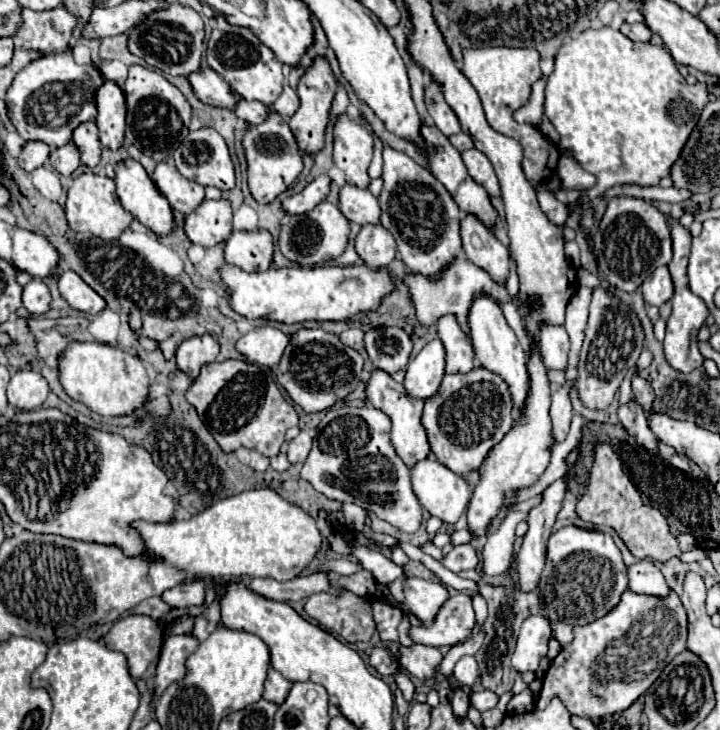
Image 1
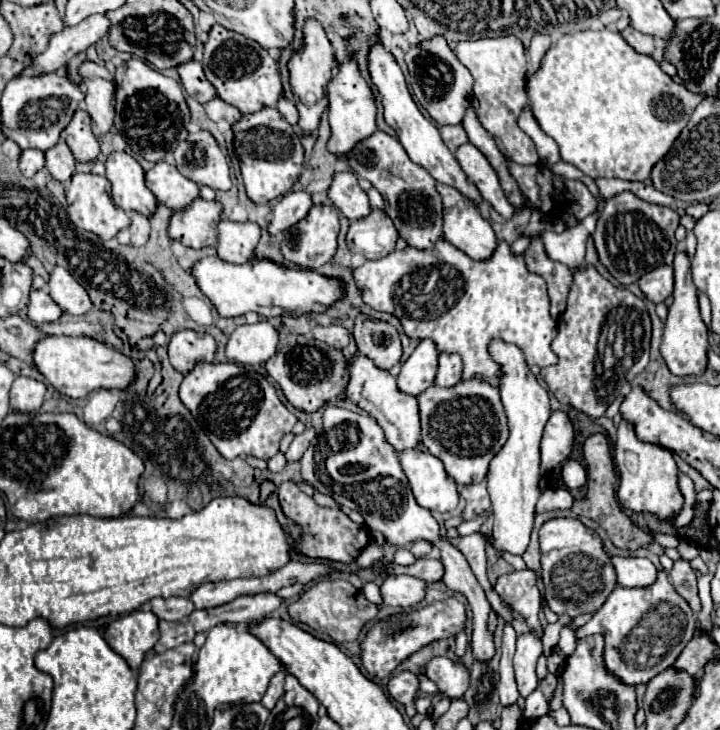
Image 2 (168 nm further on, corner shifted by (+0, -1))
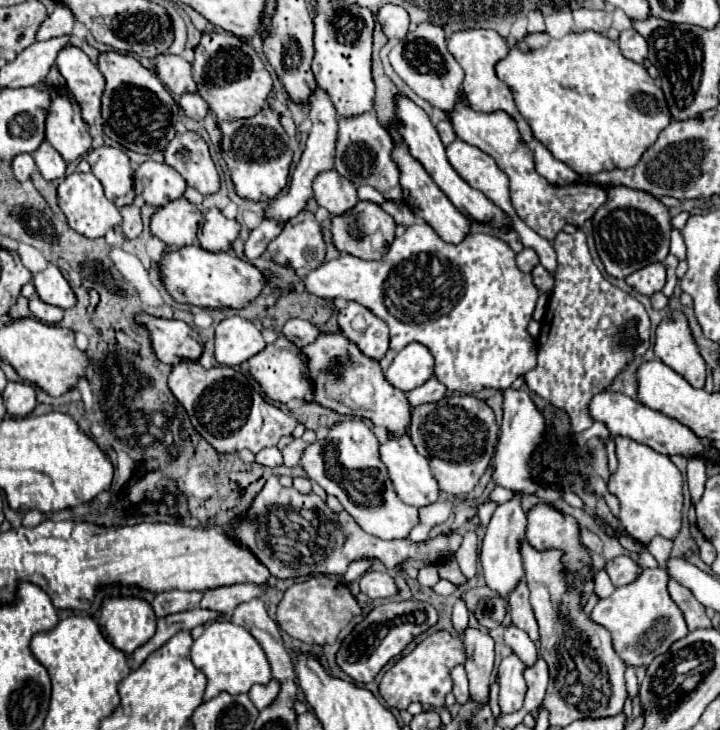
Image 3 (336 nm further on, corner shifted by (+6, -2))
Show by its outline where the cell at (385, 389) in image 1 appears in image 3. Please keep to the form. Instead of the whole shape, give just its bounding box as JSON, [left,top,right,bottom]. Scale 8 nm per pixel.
[300,332,410,438]

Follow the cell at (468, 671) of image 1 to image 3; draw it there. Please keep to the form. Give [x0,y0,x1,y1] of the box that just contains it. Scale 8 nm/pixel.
[452,598,468,632]

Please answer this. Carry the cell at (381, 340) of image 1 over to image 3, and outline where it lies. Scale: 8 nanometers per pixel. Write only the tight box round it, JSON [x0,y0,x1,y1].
[338,302,388,360]

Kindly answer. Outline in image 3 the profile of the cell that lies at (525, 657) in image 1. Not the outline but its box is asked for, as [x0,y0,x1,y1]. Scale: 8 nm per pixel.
[498,654,526,714]

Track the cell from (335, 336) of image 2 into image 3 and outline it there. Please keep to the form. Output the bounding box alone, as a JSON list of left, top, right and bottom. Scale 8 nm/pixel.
[282,318,320,348]

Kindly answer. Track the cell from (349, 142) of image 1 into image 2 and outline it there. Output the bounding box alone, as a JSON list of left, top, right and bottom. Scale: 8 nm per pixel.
[328,57,376,159]

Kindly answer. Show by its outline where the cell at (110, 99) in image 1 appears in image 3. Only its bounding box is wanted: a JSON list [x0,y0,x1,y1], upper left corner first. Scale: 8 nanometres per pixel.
[56,44,104,124]

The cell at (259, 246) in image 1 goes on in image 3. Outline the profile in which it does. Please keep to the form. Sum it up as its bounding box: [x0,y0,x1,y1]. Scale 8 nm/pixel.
[198,208,240,252]

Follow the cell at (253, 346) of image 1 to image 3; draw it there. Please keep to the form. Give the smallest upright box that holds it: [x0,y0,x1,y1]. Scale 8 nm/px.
[216,316,266,366]

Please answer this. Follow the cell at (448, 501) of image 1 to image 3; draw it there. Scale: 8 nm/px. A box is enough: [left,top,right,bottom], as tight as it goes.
[378,434,440,508]

